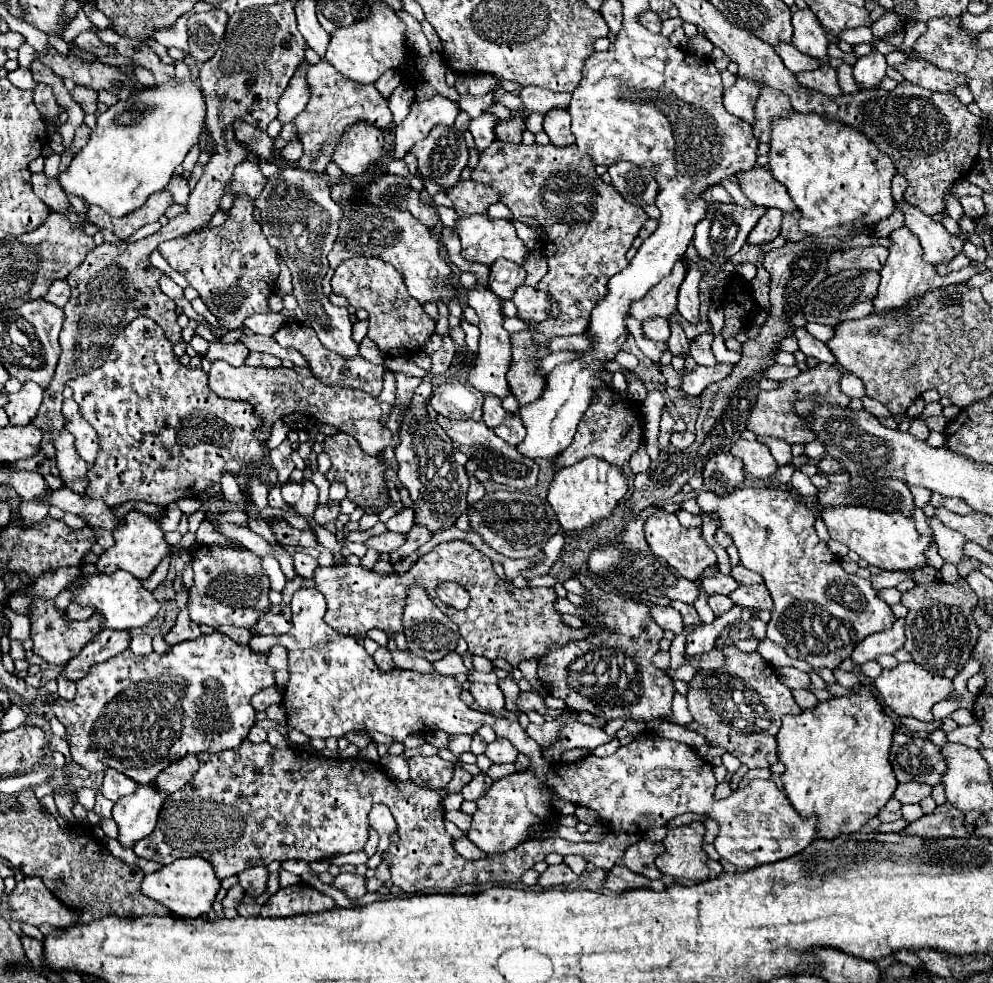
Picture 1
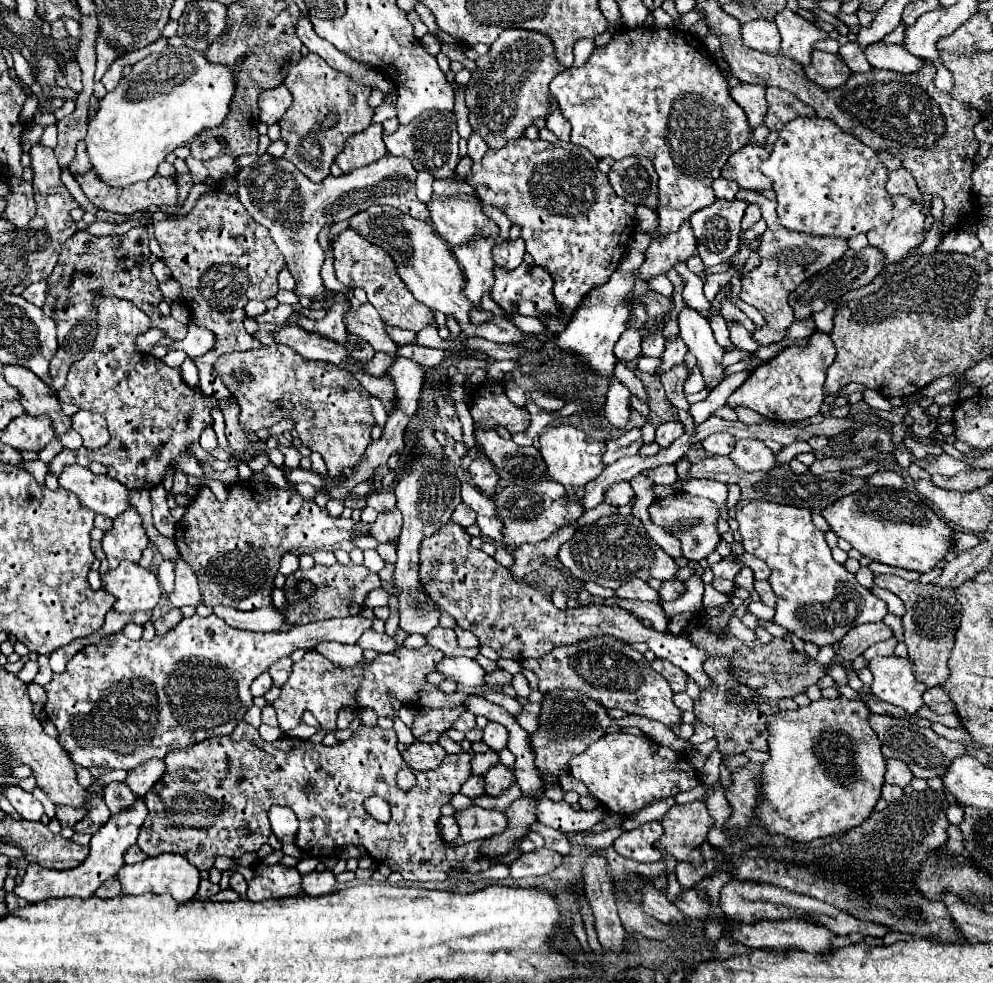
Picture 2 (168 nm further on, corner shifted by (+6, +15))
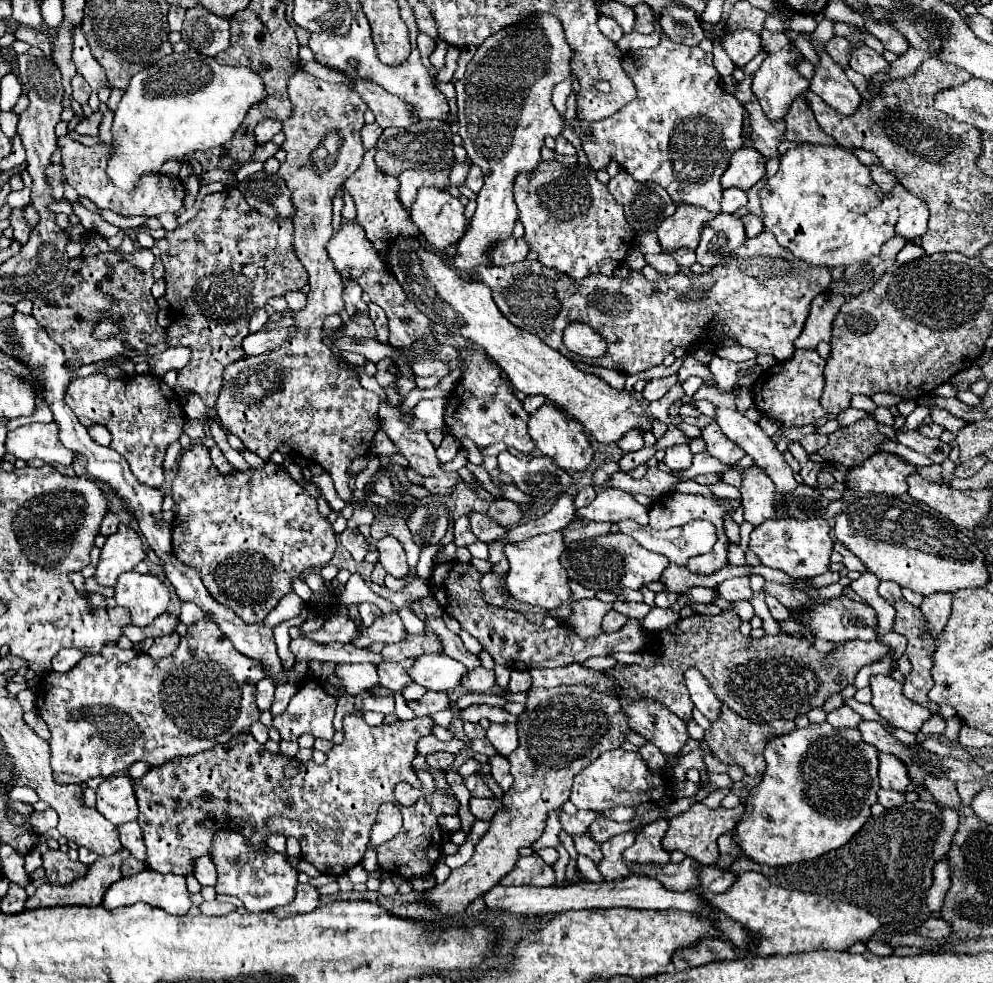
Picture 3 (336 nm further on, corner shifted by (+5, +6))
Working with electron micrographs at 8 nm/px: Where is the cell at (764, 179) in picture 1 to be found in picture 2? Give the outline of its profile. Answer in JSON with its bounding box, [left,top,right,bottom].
[722,145,772,191]

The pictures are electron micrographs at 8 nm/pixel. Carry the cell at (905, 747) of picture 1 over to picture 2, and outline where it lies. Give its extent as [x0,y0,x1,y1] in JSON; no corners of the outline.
[870,715,966,779]

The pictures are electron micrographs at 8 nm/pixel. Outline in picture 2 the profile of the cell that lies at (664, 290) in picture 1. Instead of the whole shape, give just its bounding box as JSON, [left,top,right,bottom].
[640,221,696,281]

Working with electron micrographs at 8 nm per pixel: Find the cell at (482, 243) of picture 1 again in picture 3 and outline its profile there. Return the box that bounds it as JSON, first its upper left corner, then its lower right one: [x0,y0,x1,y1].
[411,188,465,250]

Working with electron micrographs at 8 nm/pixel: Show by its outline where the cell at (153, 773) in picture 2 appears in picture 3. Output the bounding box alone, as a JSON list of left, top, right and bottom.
[97,776,137,826]

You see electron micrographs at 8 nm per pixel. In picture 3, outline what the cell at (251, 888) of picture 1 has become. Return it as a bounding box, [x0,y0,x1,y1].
[195,856,217,886]

